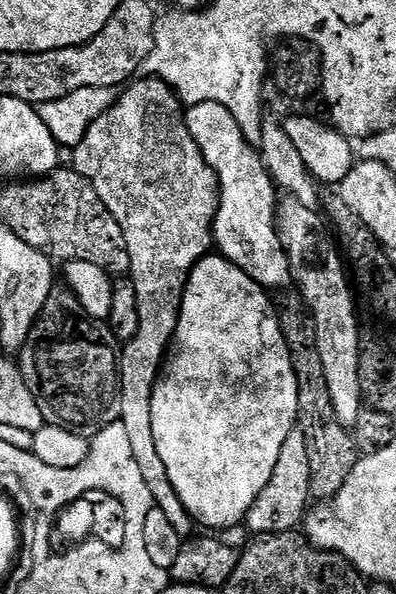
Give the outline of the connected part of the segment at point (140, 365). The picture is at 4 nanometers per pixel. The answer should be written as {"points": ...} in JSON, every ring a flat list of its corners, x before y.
{"points":[[149,76,131,81,115,97,112,108,108,108,108,112,100,116,100,120,92,123,82,143,73,147,72,154,73,169,87,178,92,188,96,188,96,196,100,196,100,200,106,205,108,212,112,212,116,224,120,224,124,232,130,257,128,278,136,288,136,304,140,304,140,328,134,339,125,343,120,350,120,420,128,432,132,456,140,468,140,476,144,476,144,484,148,484,148,492,152,492,155,507,162,510,164,516,168,516,176,532,186,536,191,533,191,516,184,504,180,504,180,496,176,496,172,480,168,480,168,468,164,468,164,460,160,460,160,452,156,452,156,439,152,437,152,392,170,341,174,339,190,270,211,253,214,246,214,228,220,205,218,177,206,163,196,140,192,138,192,132,188,132,184,106,178,95,167,82]]}

